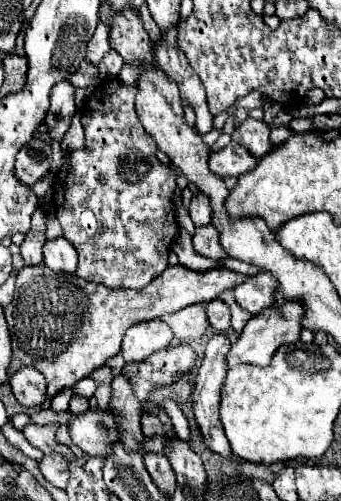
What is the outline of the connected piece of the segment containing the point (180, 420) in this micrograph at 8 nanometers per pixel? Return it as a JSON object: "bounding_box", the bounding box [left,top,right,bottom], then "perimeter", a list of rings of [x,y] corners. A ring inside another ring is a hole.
{"bounding_box":[162,400,192,442],"perimeter":[[[164,400],[162,408],[172,416],[172,424],[176,428],[176,434],[180,440],[186,440],[186,442],[192,442],[192,430],[190,430],[190,424],[186,420],[186,416],[182,414],[182,410],[176,406],[176,402],[172,400]]]}

